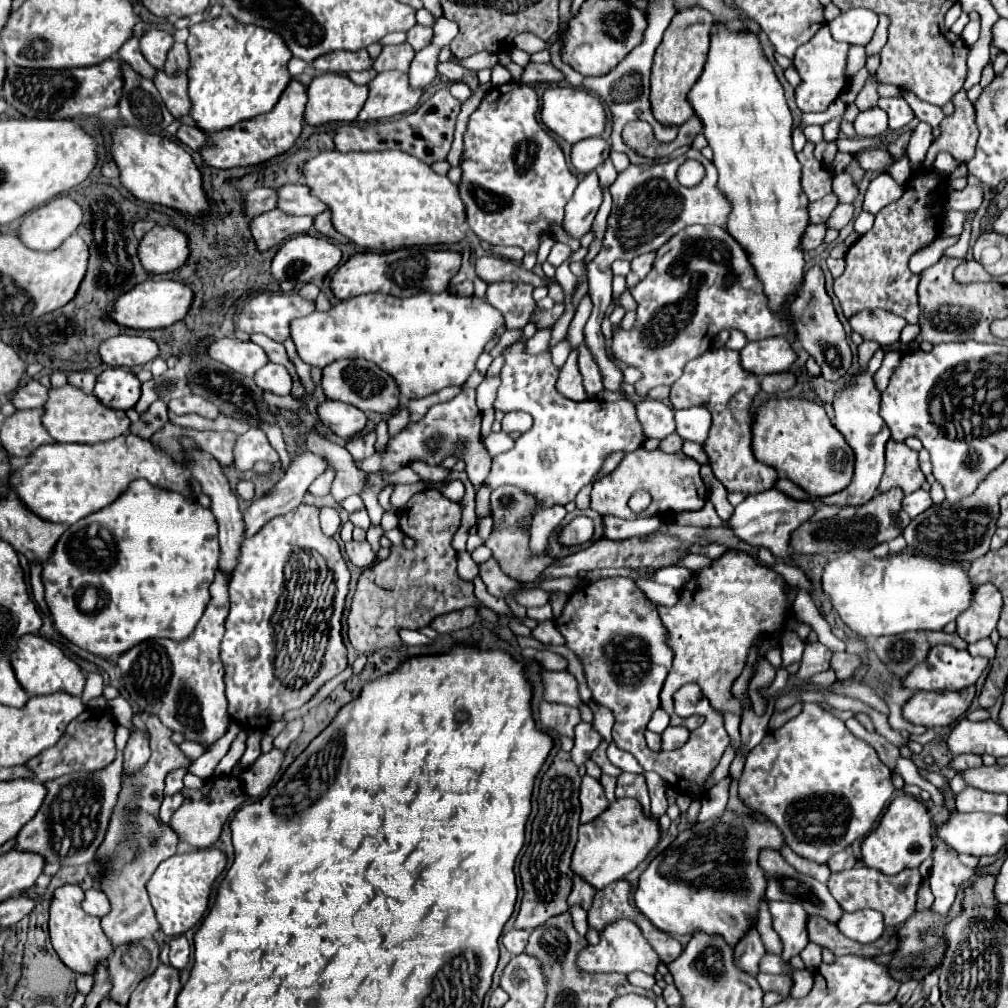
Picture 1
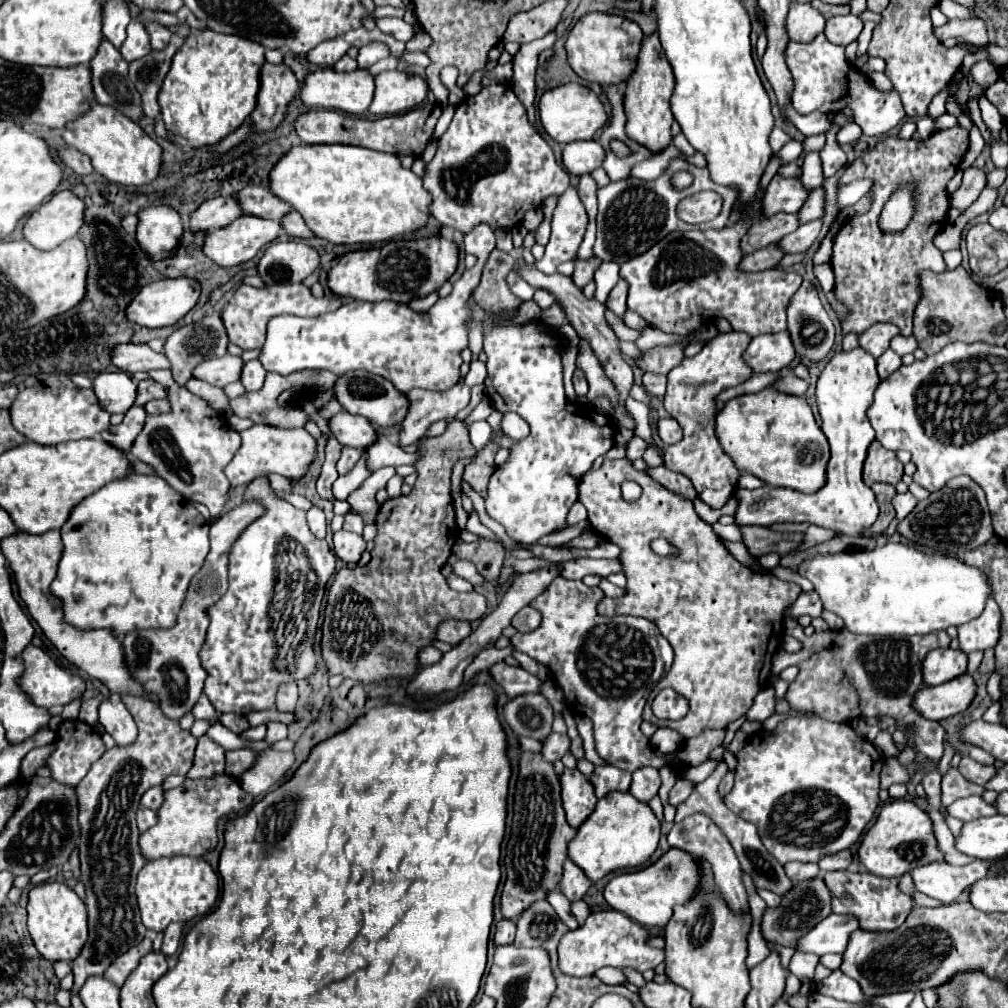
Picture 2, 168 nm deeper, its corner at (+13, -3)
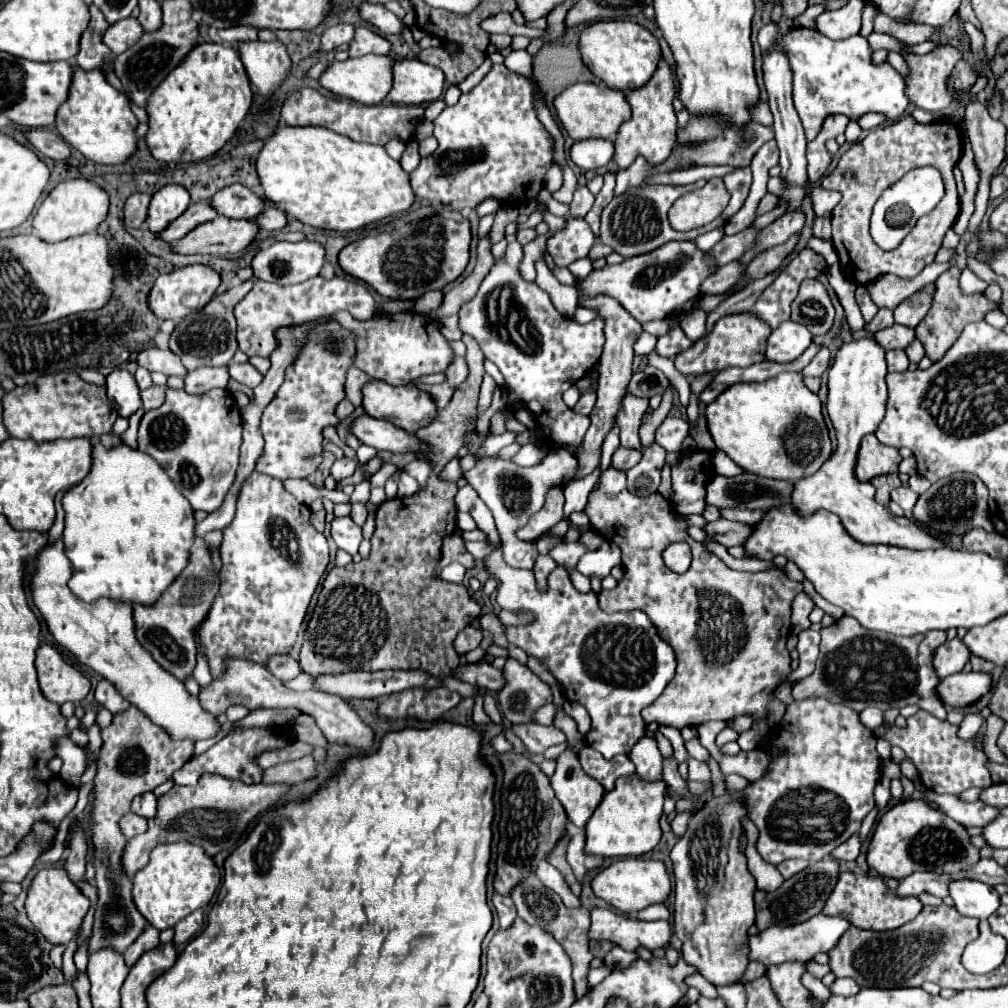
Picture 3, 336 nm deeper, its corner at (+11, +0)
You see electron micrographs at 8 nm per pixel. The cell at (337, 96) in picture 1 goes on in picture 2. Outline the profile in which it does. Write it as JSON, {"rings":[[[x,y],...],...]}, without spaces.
{"rings":[[[320,68],[310,72],[304,80],[300,90],[300,100],[306,108],[320,108],[320,110],[340,110],[352,116],[360,116],[366,112],[374,96],[374,78],[368,70],[354,70],[354,72],[336,72],[334,68]]]}

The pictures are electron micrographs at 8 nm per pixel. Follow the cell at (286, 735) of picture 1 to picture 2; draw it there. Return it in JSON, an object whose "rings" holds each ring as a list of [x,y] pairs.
{"rings":[[[284,684],[278,692],[278,700],[276,700],[276,708],[280,712],[294,712],[298,700],[298,688],[296,684]]]}

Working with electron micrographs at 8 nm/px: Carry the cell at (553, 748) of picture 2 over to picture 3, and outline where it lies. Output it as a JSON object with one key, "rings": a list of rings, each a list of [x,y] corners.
{"rings":[[[536,723],[512,725],[512,733],[518,735],[524,741],[524,745],[532,753],[538,753],[538,755],[542,755],[548,747],[566,741],[566,735],[560,729],[544,727],[544,725],[536,725]]]}

